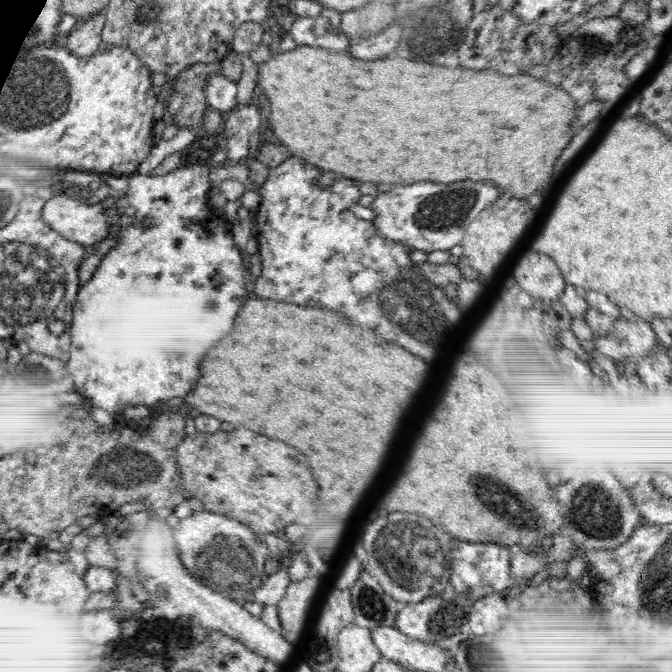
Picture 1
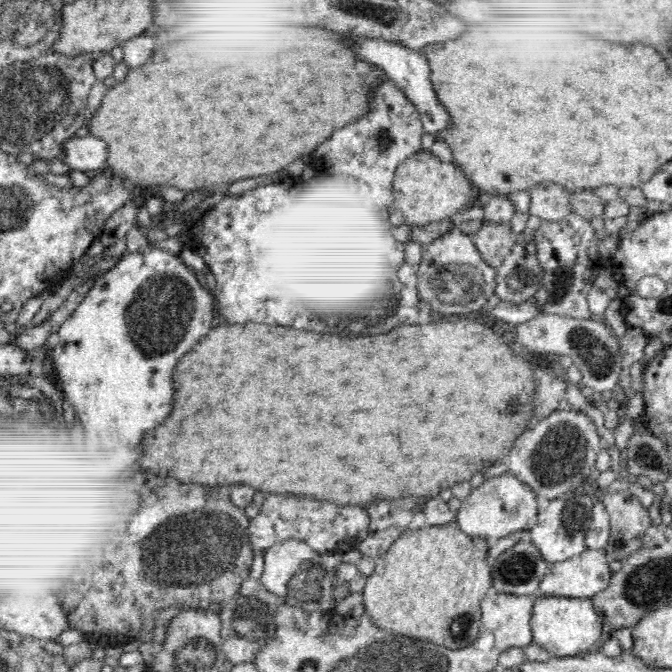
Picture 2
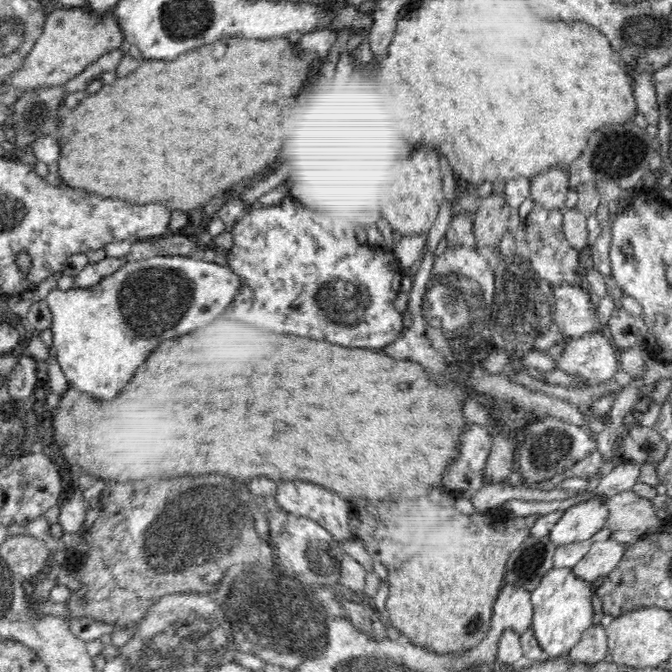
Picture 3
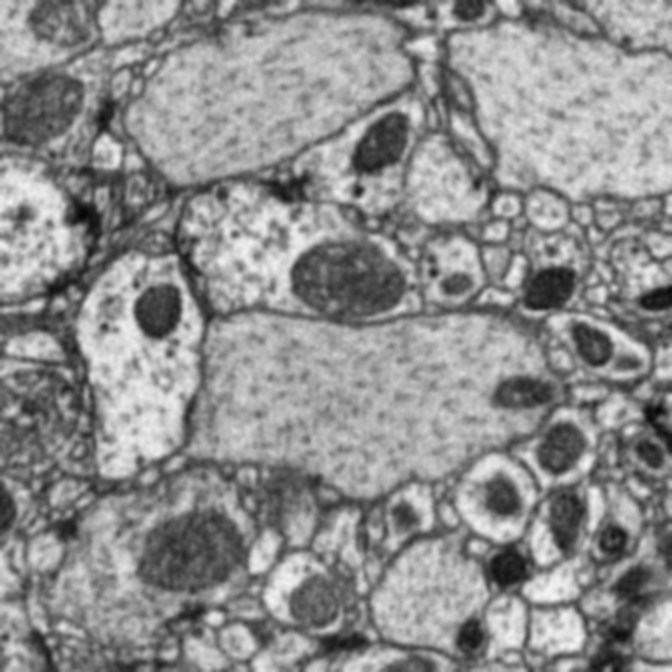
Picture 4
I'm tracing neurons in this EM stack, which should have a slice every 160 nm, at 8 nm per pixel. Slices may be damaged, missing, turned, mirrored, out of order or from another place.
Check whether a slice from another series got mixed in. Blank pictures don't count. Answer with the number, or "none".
none

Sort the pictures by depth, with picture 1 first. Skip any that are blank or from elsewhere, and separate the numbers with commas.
1, 4, 2, 3

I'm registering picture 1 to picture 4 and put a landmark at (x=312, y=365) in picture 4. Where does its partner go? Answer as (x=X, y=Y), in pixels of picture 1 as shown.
(x=340, y=389)

